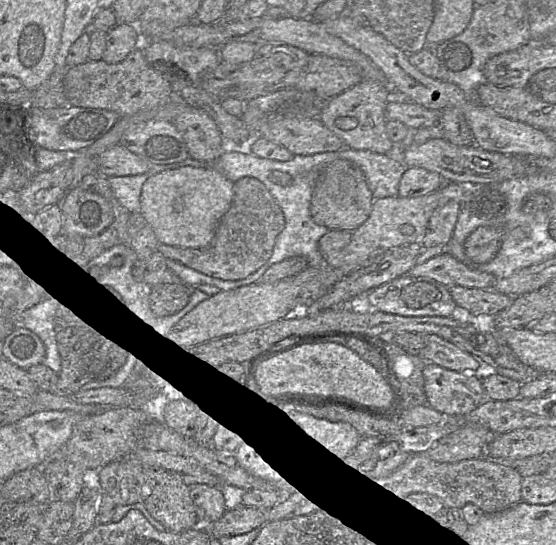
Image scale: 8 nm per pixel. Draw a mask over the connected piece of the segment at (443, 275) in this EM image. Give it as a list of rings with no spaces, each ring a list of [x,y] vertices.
[[[447,252],[414,266],[408,274],[428,277],[447,287],[493,289],[497,282],[494,275],[471,269]]]

